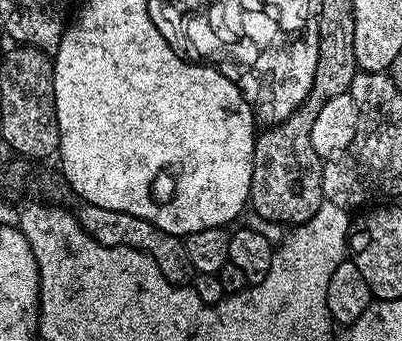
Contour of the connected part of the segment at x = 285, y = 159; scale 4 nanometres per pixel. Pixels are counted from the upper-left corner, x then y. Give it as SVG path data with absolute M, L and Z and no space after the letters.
M315 72L315 80L311 80L311 88L301 107L256 135L249 206L263 221L296 228L319 212L324 199L323 161L311 146L311 126L321 106L335 96L349 92L353 76L351 72Z

